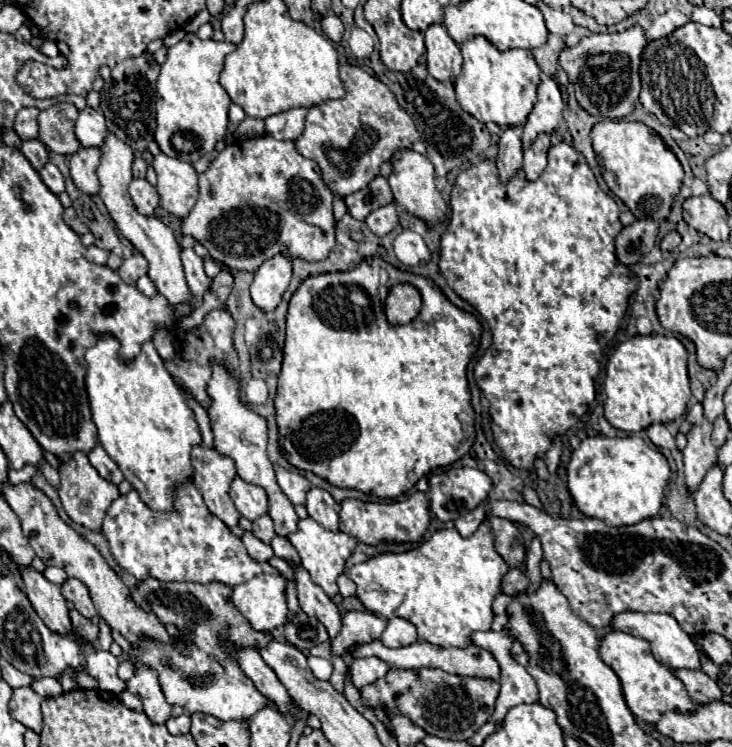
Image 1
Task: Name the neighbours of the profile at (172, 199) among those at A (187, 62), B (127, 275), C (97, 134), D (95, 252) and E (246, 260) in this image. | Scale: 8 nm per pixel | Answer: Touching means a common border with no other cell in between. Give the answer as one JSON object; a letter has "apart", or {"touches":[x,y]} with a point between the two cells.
{"A":{"touches":[176,158]},"B":"apart","C":"apart","D":"apart","E":{"touches":[195,199]}}

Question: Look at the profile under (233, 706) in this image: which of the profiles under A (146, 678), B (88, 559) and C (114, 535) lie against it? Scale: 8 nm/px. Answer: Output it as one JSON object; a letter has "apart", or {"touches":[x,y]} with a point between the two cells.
{"A":{"touches":[157,682]},"B":{"touches":[144,610]},"C":{"touches":[189,581]}}

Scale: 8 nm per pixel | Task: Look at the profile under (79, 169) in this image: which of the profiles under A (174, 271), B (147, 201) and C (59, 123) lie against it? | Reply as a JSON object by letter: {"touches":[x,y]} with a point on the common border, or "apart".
{"A":{"touches":[97,169]},"B":"apart","C":{"touches":[75,152]}}

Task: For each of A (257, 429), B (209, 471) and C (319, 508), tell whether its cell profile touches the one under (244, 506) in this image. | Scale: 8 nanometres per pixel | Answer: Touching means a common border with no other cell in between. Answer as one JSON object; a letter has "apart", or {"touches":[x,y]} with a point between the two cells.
{"A":{"touches":[257,486]},"B":{"touches":[231,498]},"C":"apart"}

